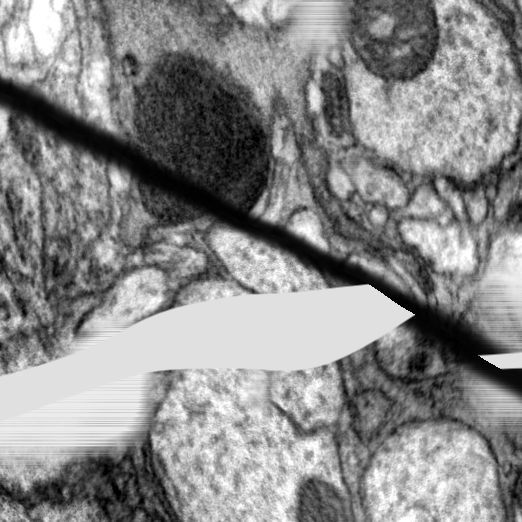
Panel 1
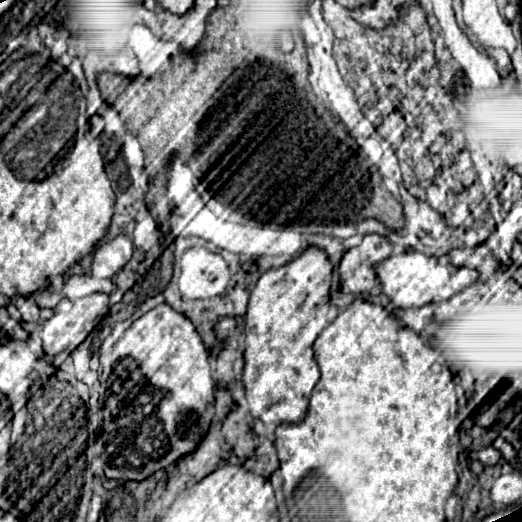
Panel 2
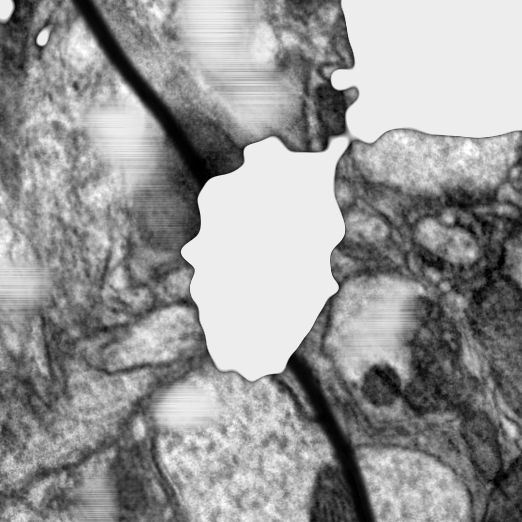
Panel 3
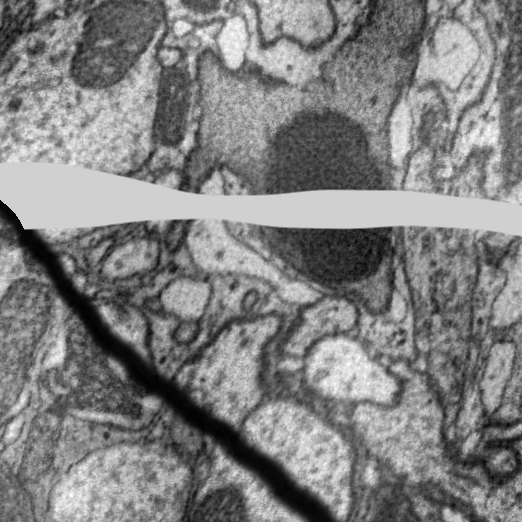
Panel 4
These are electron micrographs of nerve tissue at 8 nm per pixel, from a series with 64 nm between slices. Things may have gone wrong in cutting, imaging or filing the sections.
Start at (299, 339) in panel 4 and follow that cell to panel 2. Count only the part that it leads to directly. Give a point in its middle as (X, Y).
(355, 274)

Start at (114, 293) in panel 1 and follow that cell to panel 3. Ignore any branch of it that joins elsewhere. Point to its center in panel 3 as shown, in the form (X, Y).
(158, 339)

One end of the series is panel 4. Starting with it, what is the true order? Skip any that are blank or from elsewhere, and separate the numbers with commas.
4, 3, 2, 1

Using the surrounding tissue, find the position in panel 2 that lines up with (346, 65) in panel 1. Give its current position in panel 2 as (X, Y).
(90, 138)

